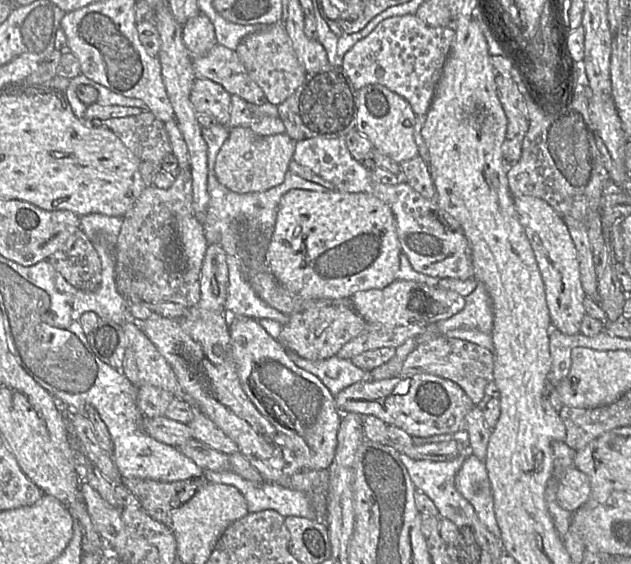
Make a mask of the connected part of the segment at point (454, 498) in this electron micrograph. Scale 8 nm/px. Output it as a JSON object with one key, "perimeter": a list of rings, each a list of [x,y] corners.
{"perimeter":[[[402,455],[401,458],[416,489],[433,501],[442,519],[450,520],[458,528],[468,526],[473,531],[480,530],[480,522],[473,505],[464,498],[455,485],[455,478],[461,469],[465,455],[460,455],[448,461],[414,459],[405,455]]]}

